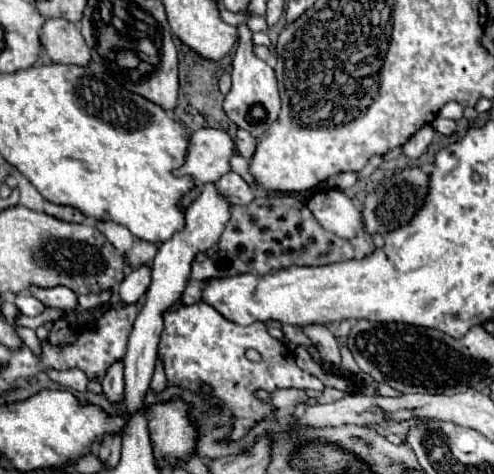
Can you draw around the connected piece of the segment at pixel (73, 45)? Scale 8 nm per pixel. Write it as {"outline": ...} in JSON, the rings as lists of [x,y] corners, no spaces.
{"outline":[[[63,16],[47,18],[41,26],[39,40],[45,54],[57,64],[91,64],[91,52],[85,44],[85,38],[81,36],[79,28]]]}

